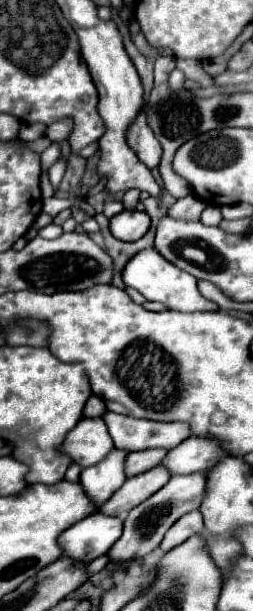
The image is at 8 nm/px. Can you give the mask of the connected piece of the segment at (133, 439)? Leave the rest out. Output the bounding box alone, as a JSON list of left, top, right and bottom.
[103,412,191,452]

